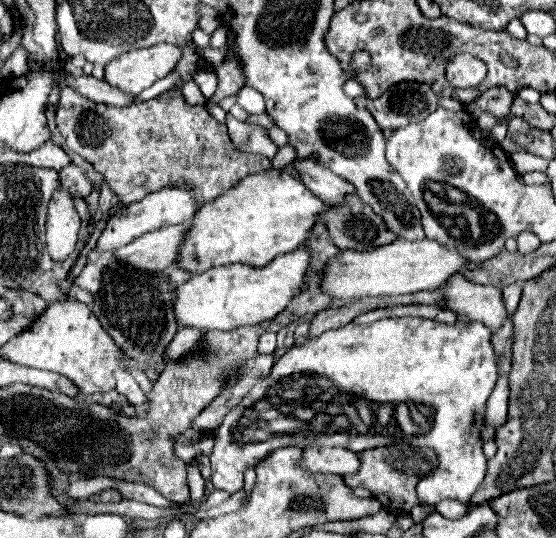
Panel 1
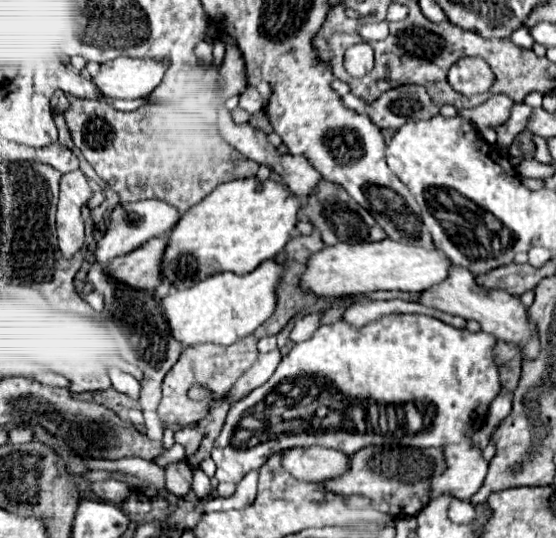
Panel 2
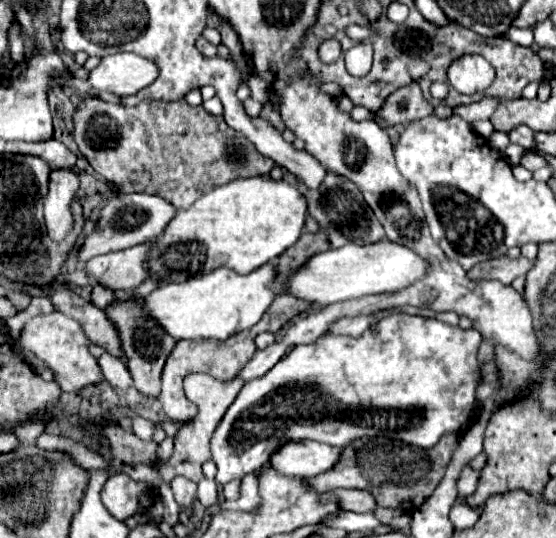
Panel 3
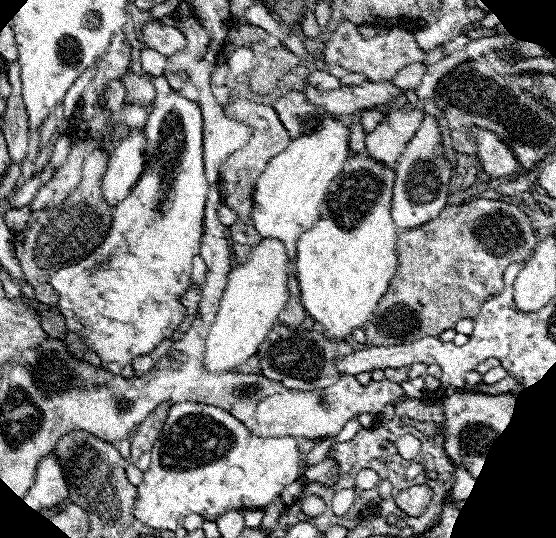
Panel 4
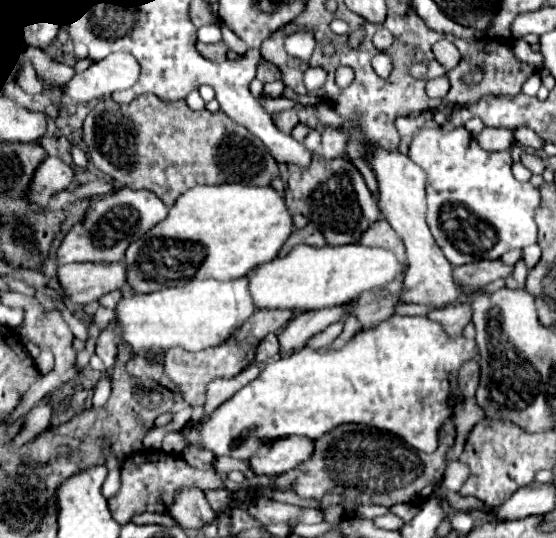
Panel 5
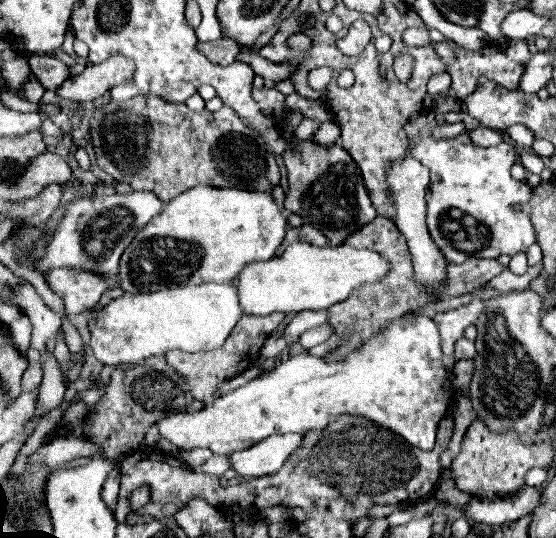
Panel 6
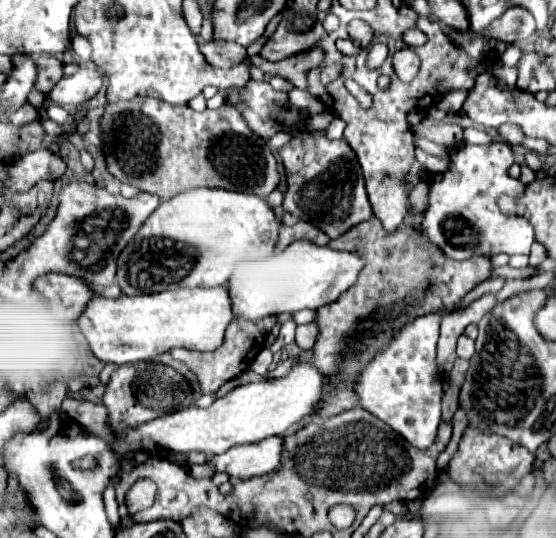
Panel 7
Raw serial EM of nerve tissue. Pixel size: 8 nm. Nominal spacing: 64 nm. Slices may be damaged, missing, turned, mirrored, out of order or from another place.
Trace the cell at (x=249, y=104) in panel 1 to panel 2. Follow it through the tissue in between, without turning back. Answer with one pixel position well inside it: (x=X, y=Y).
(x=250, y=101)

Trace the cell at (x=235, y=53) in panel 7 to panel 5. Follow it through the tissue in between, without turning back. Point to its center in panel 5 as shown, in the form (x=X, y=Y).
(x=218, y=52)

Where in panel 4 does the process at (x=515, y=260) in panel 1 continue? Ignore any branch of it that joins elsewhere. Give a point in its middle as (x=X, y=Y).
(x=150, y=428)

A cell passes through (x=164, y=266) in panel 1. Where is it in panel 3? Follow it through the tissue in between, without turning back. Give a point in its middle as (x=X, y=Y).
(x=124, y=271)

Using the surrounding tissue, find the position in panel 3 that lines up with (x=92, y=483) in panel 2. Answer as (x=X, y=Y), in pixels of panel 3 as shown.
(x=95, y=492)

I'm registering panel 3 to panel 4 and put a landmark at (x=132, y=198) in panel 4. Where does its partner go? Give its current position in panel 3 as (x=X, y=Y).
(x=308, y=432)

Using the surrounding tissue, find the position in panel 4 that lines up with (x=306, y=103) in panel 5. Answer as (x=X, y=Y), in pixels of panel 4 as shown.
(x=390, y=402)

